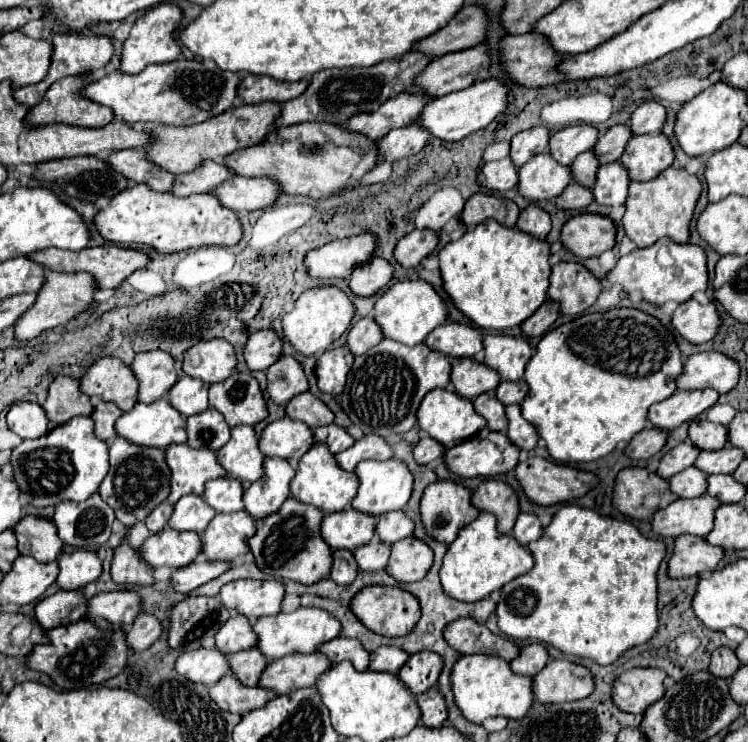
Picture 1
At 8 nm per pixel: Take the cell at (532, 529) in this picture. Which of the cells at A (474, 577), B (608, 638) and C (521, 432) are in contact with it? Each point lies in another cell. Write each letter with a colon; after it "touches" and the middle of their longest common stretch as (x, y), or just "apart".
A: touches (517, 540)
B: touches (537, 538)
C: apart

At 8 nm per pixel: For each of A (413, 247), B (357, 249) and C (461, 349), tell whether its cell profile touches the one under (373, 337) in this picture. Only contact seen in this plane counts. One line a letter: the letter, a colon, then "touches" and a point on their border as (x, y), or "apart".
A: apart
B: apart
C: apart

